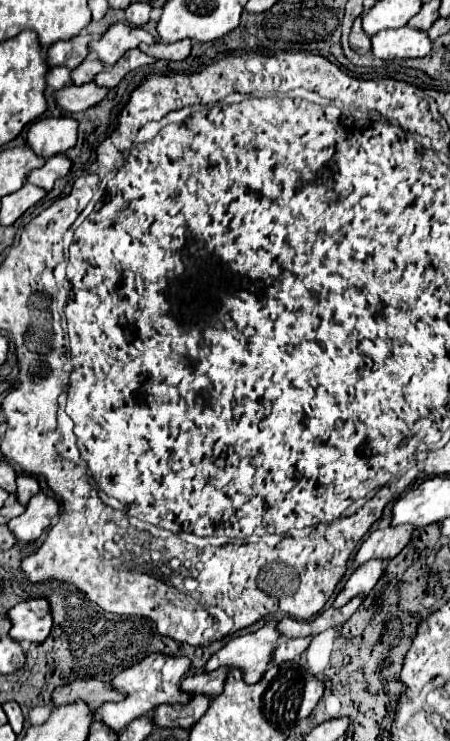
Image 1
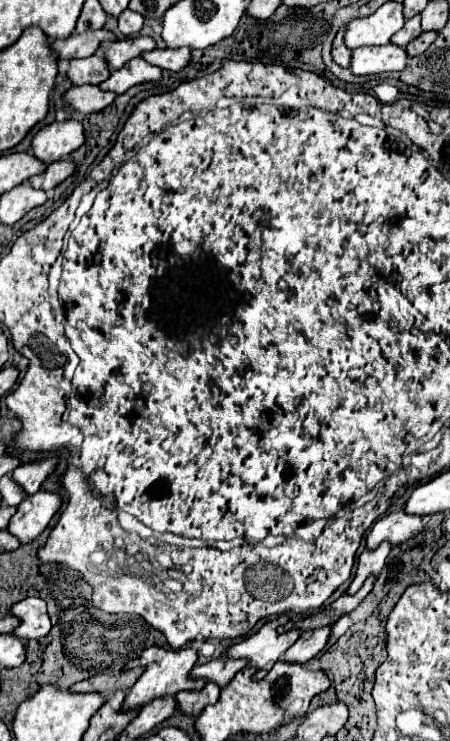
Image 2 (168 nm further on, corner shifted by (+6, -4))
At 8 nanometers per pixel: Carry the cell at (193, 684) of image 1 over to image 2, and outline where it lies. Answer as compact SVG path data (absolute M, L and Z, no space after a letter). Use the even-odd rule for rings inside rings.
M219 656L219 658L213 658L213 660L205 662L205 664L197 664L191 670L191 676L193 678L205 678L205 680L215 682L219 686L225 686L245 666L247 666L247 662L243 658L235 660L235 658L229 658L229 656Z

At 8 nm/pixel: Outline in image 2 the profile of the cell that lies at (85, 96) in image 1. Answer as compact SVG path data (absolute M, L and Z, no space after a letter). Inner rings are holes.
M89 84L87 86L73 86L65 92L65 102L71 104L81 114L101 112L115 98L117 98L117 94L103 92L99 86L89 86Z

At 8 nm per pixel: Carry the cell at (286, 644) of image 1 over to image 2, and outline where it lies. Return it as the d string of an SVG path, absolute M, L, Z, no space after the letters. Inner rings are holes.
M325 626L321 630L303 630L301 638L283 654L283 658L289 662L301 662L301 664L309 662L327 646L329 634L331 634L331 626Z

